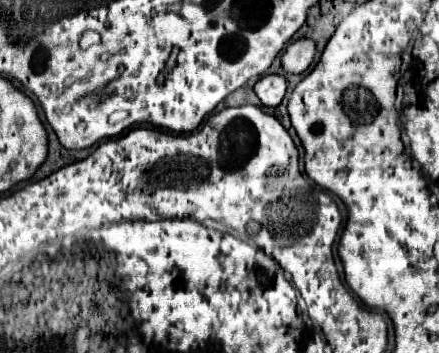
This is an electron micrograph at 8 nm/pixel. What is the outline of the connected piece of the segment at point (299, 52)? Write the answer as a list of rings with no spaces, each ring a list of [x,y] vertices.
[[[297,39],[289,43],[281,57],[281,65],[287,73],[303,73],[315,59],[315,41],[313,39]]]

